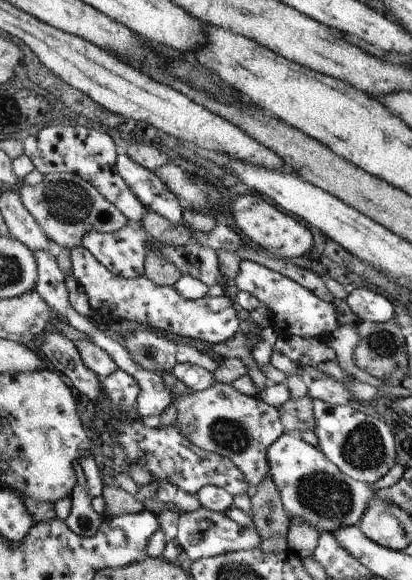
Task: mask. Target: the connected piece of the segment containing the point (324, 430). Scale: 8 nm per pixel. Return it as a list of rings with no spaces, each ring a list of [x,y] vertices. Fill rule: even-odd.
[[[315,399],[314,414],[317,417],[316,429],[318,449],[322,451],[348,477],[374,485],[380,481],[396,463],[396,447],[392,429],[374,416],[364,415],[350,407],[350,404],[332,405]]]

